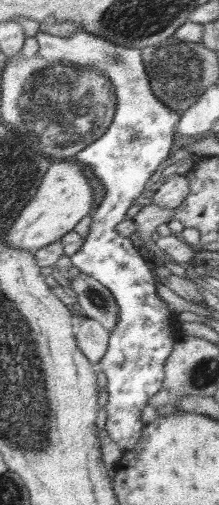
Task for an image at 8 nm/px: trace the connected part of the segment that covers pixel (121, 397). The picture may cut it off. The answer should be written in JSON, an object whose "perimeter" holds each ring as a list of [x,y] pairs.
{"perimeter":[[[80,27],[70,37],[39,31],[35,39],[39,44],[37,53],[46,60],[104,70],[117,98],[112,124],[98,140],[77,152],[73,159],[82,166],[90,165],[94,176],[104,184],[106,192],[104,200],[96,208],[96,214],[92,216],[90,234],[86,236],[81,250],[74,253],[70,260],[79,271],[108,288],[116,300],[118,321],[109,334],[107,351],[98,363],[107,378],[105,429],[120,450],[132,452],[146,425],[140,420],[140,412],[148,405],[148,399],[162,388],[164,363],[174,343],[185,334],[181,332],[182,324],[178,324],[176,314],[172,314],[167,303],[156,295],[157,272],[151,270],[149,263],[140,255],[137,239],[118,235],[115,227],[127,219],[127,212],[133,202],[143,196],[150,178],[170,156],[181,116],[153,94],[151,80],[138,48],[116,46],[104,38],[88,34]]]}

